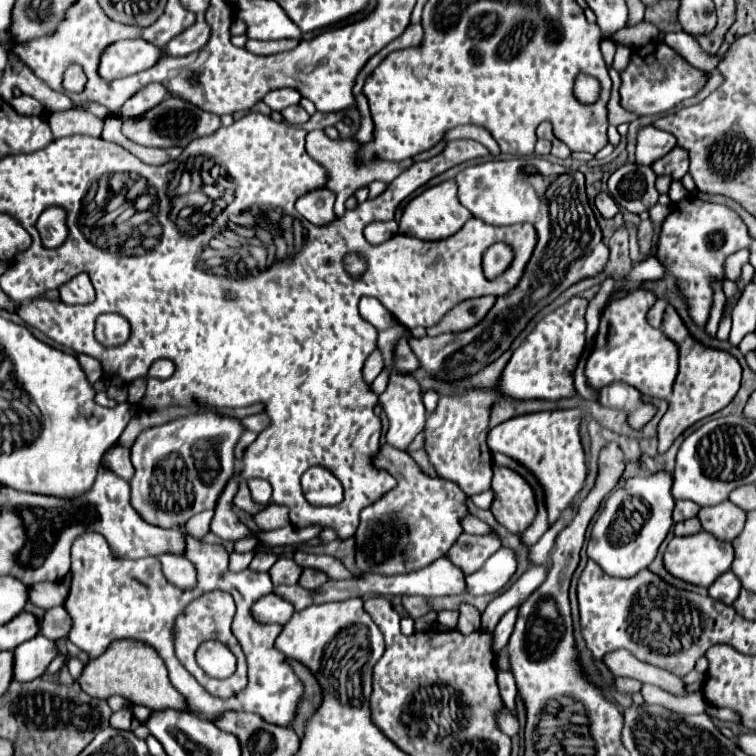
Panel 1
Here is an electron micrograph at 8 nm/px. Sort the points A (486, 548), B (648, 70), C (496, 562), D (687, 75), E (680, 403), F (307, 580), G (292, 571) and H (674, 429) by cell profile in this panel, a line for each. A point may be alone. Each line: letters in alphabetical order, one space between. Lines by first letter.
A
B D
C
E H
F
G

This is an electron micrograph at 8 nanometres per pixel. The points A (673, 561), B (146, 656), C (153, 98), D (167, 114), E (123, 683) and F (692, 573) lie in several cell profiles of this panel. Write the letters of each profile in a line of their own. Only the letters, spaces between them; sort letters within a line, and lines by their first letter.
A F
B E
C
D

